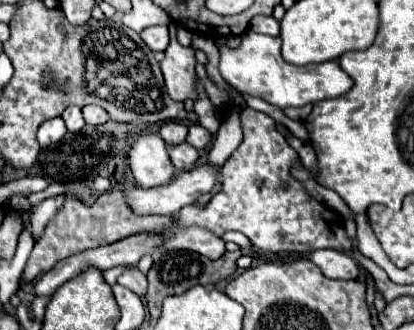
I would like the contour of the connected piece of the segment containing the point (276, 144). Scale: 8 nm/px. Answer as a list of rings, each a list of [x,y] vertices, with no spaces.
[[[251,107],[241,111],[241,125],[243,125],[243,141],[233,151],[233,155],[223,165],[223,187],[207,205],[187,205],[177,213],[175,225],[179,229],[185,227],[203,227],[217,237],[223,237],[227,231],[241,231],[251,239],[251,243],[263,251],[273,253],[309,253],[315,249],[337,249],[343,253],[351,251],[351,239],[345,233],[343,217],[329,209],[325,203],[317,201],[309,191],[303,187],[299,179],[291,175],[291,165],[299,163],[299,155],[295,149],[289,147],[285,137],[275,129],[275,121]]]

